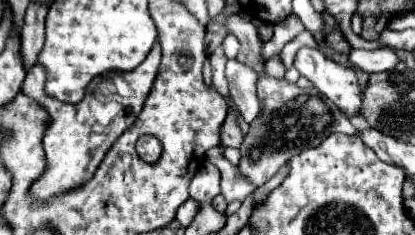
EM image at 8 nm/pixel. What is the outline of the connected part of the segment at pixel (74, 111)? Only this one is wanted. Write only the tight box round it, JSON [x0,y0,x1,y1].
[22,42,162,200]

